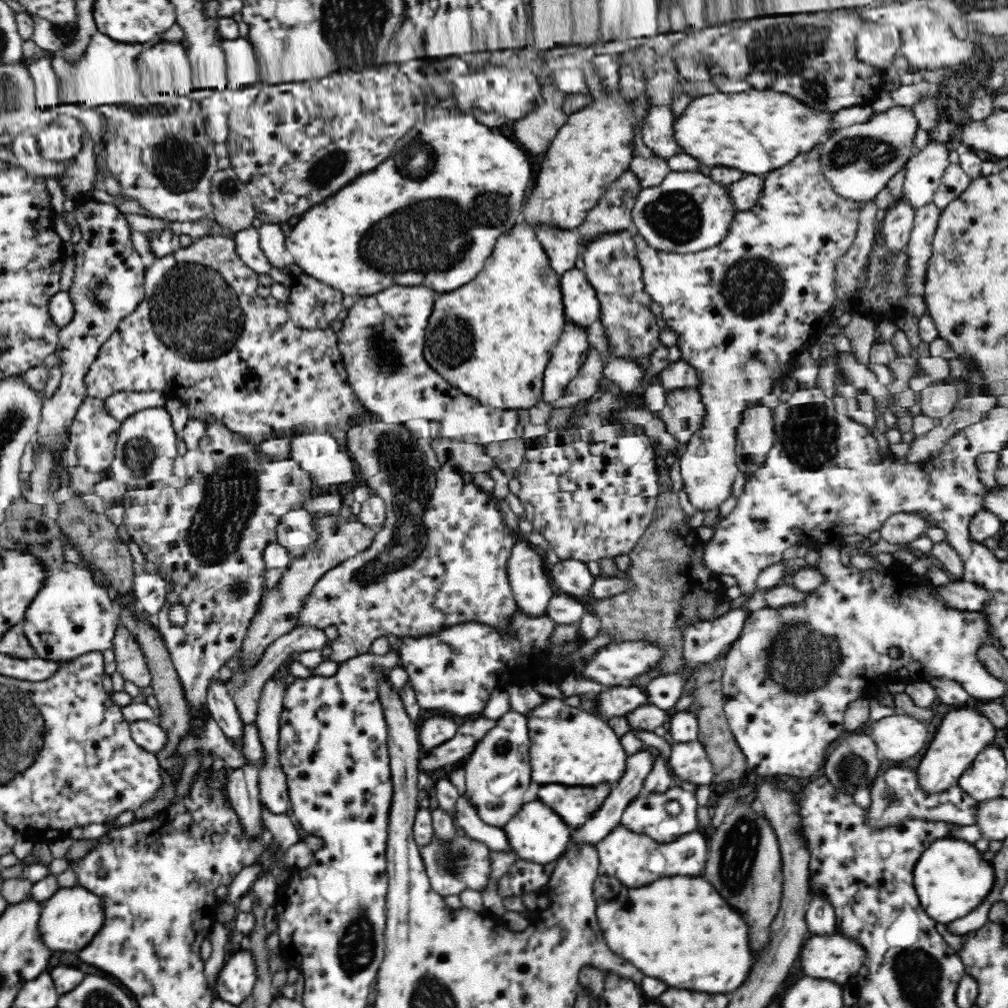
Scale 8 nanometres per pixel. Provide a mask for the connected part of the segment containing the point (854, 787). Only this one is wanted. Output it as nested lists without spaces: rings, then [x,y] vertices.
[[[864,730],[847,732],[847,735],[828,752],[821,774],[828,779],[834,789],[843,790],[849,796],[853,796],[860,788],[870,789],[874,785],[881,776],[880,766],[883,761],[874,740]]]

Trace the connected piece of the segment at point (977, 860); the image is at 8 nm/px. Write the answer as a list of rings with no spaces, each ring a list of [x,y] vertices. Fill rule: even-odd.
[[[942,838],[936,840],[914,866],[914,888],[920,894],[920,902],[928,916],[936,922],[950,924],[974,912],[992,892],[996,884],[996,873],[992,863],[983,857],[982,847],[962,839]]]

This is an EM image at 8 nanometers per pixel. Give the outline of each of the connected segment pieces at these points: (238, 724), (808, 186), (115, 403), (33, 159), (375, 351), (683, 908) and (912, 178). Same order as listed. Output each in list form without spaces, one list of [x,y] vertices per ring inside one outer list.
[[[217,676],[210,681],[210,690],[207,692],[207,707],[213,720],[220,726],[226,739],[234,747],[242,748],[244,741],[245,721],[238,713],[236,705],[228,691],[224,688],[223,681]]]
[[[818,144],[818,148],[814,147],[814,150],[810,152],[806,152],[804,154],[800,154],[796,156],[792,162],[789,162],[788,164],[785,164],[782,166],[782,168],[777,168],[776,170],[772,170],[772,172],[768,172],[768,174],[764,175],[764,185],[766,185],[766,188],[764,188],[764,192],[762,192],[762,198],[758,200],[758,204],[754,206],[754,208],[750,208],[748,211],[739,211],[738,214],[736,214],[736,218],[734,218],[734,222],[732,222],[732,227],[729,233],[729,236],[723,241],[720,242],[716,247],[710,248],[709,250],[704,250],[701,252],[692,252],[690,254],[678,254],[676,252],[663,252],[658,251],[654,248],[648,247],[648,244],[642,237],[640,237],[640,234],[635,233],[635,244],[637,247],[637,258],[640,260],[640,265],[642,266],[642,280],[644,283],[644,292],[650,296],[650,299],[652,299],[652,303],[655,302],[656,304],[659,304],[660,307],[662,307],[662,312],[660,316],[660,322],[662,325],[665,325],[668,327],[669,330],[672,330],[675,332],[675,344],[678,346],[680,350],[680,359],[682,363],[686,363],[690,365],[691,368],[694,368],[696,370],[696,373],[698,373],[698,381],[699,385],[695,386],[695,389],[700,393],[701,401],[704,403],[704,416],[702,416],[700,421],[700,428],[698,430],[695,430],[688,439],[688,442],[686,443],[686,450],[680,459],[680,472],[682,476],[682,484],[683,484],[683,490],[686,491],[686,494],[689,498],[689,501],[692,503],[692,505],[696,508],[698,508],[700,511],[710,511],[715,508],[718,508],[728,496],[731,495],[731,488],[732,484],[734,484],[734,477],[736,474],[738,474],[738,467],[736,464],[735,459],[735,452],[736,452],[736,430],[738,430],[738,426],[742,424],[742,414],[744,414],[744,410],[750,410],[750,408],[756,408],[756,406],[762,406],[762,398],[766,396],[767,394],[770,394],[772,392],[772,387],[775,384],[775,381],[781,377],[786,377],[789,374],[789,365],[790,360],[792,360],[792,355],[795,353],[798,353],[805,348],[809,348],[810,344],[813,340],[816,339],[816,337],[821,333],[825,332],[827,327],[831,324],[831,320],[833,318],[833,314],[831,312],[831,309],[837,304],[837,301],[839,299],[839,286],[838,283],[836,283],[836,277],[837,277],[837,271],[838,271],[838,264],[844,259],[844,256],[848,253],[848,250],[853,246],[854,240],[857,236],[857,230],[859,228],[859,211],[858,211],[858,203],[852,202],[851,200],[844,200],[843,198],[840,198],[839,196],[836,196],[833,193],[833,188],[830,184],[827,183],[827,180],[825,179],[825,176],[821,175],[821,172],[819,171],[819,150],[820,146],[822,144]]]
[[[116,392],[103,401],[108,414],[121,423],[139,410],[162,407],[166,402],[161,392]]]
[[[24,132],[14,136],[10,141],[10,150],[12,150],[16,160],[29,175],[42,177],[43,174],[51,174],[55,178],[60,178],[65,171],[65,163],[55,164],[51,160],[46,160],[40,154],[37,138]]]
[[[392,286],[392,288],[386,288],[384,292],[380,294],[374,294],[374,296],[362,296],[356,300],[356,304],[347,312],[347,317],[341,320],[342,327],[337,332],[337,343],[340,349],[342,367],[344,367],[344,373],[348,384],[352,387],[354,396],[359,400],[359,403],[365,407],[365,410],[371,411],[382,422],[388,424],[404,425],[410,429],[414,435],[421,439],[437,439],[437,440],[450,440],[458,442],[474,443],[479,445],[488,445],[490,442],[502,442],[504,440],[522,440],[522,434],[524,426],[529,423],[529,412],[527,409],[497,409],[491,406],[482,406],[478,399],[466,395],[466,393],[460,391],[460,388],[452,386],[448,380],[445,380],[430,364],[425,360],[423,353],[427,330],[427,324],[429,316],[434,308],[434,298],[436,292],[425,288],[424,286],[418,286],[416,288],[400,288],[400,286]]]
[[[604,873],[596,876],[593,882],[593,897],[596,901],[595,915],[597,916],[597,922],[600,925],[601,931],[605,936],[608,948],[621,956],[622,959],[626,959],[632,966],[635,966],[646,974],[646,976],[656,976],[660,980],[664,980],[668,986],[674,986],[674,988],[688,988],[688,990],[698,990],[698,992],[710,992],[710,994],[728,994],[728,992],[734,992],[738,990],[752,974],[754,966],[756,966],[756,960],[758,960],[758,954],[752,950],[750,946],[750,926],[744,918],[744,914],[740,910],[736,910],[734,906],[728,904],[726,898],[722,898],[722,894],[706,880],[702,878],[690,878],[690,876],[672,876],[672,878],[664,878],[664,880],[658,880],[656,884],[650,884],[648,888],[626,888],[617,878],[608,876]]]
[[[931,140],[911,155],[905,164],[904,182],[899,200],[914,210],[933,202],[942,175],[949,165],[946,145]]]

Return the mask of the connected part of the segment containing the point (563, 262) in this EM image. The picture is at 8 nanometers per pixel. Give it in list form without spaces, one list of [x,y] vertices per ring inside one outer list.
[[[552,223],[534,225],[533,230],[558,275],[562,276],[574,268],[578,248],[582,244],[576,231],[565,230]]]

